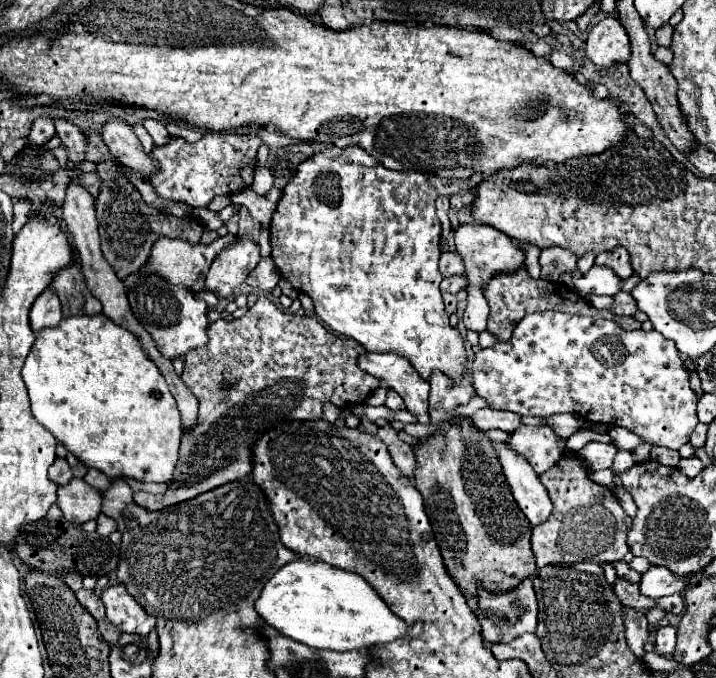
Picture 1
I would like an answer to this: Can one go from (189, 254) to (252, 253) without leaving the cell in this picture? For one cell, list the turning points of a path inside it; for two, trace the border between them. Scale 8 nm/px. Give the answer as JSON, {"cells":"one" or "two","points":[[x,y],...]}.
{"cells":"two","points":[[206,281],[210,265],[220,254],[220,251],[226,245],[232,243],[235,236]]}

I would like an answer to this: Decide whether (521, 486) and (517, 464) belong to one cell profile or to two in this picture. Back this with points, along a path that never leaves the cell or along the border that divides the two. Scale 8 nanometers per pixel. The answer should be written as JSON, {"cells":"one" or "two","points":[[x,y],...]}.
{"cells":"one","points":[[516,476]]}

